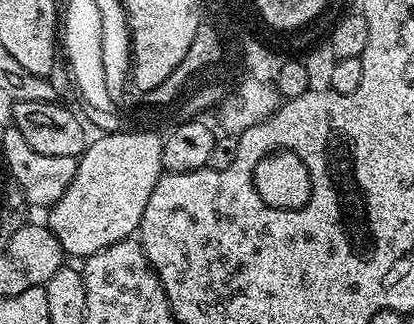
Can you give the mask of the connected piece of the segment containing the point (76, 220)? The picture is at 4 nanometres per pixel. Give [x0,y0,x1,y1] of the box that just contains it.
[48,133,163,259]

